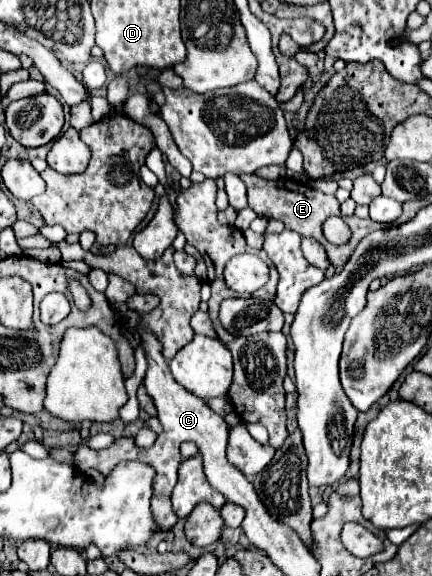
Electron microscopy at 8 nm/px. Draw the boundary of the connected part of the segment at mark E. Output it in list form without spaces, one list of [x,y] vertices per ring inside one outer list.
[[[243,173],[243,175],[239,175],[239,177],[243,179],[243,183],[245,183],[247,189],[249,189],[249,207],[251,207],[259,217],[279,219],[279,221],[285,223],[287,229],[299,233],[301,237],[317,239],[317,241],[325,247],[329,261],[331,265],[335,265],[335,267],[343,267],[343,265],[347,263],[347,259],[351,257],[351,253],[353,253],[353,249],[357,247],[357,243],[361,241],[361,237],[365,237],[367,233],[371,233],[371,231],[375,231],[375,229],[383,229],[383,225],[377,225],[377,223],[371,221],[371,219],[347,217],[347,225],[349,225],[351,231],[353,231],[353,239],[351,239],[351,243],[347,243],[347,245],[335,247],[335,245],[331,245],[331,243],[323,237],[323,233],[321,233],[321,225],[323,225],[323,221],[325,221],[327,217],[331,217],[331,215],[341,215],[341,211],[339,211],[339,201],[337,201],[335,195],[325,195],[325,193],[321,193],[321,191],[309,189],[307,185],[303,185],[303,183],[295,181],[295,179],[287,179],[287,177],[277,179],[277,181],[261,179],[261,177],[257,177],[255,173],[253,173],[253,175]]]

